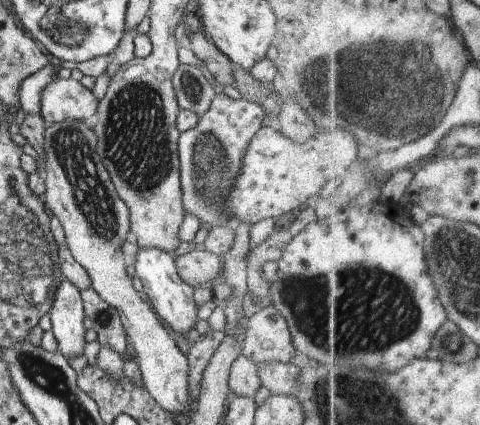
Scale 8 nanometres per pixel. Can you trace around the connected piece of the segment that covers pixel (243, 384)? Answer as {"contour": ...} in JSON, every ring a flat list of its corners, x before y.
{"contour":[[241,353,238,354,230,364,227,386,230,396,254,399,254,394,261,386,257,365]]}

